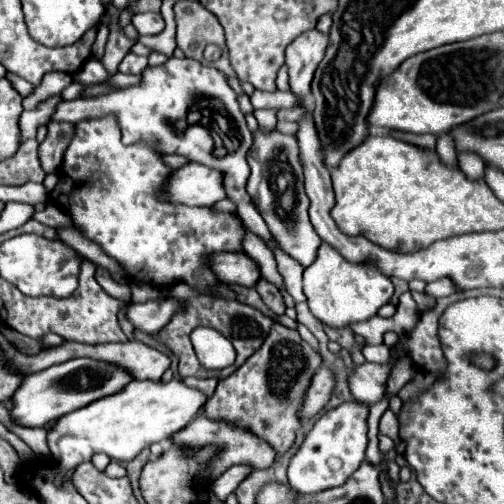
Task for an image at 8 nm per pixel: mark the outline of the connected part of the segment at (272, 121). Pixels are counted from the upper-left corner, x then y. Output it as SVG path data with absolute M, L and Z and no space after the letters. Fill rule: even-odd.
M256 110L254 112L260 128L264 132L272 132L276 128L276 112L268 112L268 110Z

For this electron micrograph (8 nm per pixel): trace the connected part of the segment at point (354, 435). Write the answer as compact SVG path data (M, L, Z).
M344 402L338 408L322 414L314 428L308 432L300 450L290 460L290 488L300 494L314 494L332 486L342 486L352 476L352 472L356 472L358 466L364 462L364 450L368 444L366 418L368 406L356 402Z

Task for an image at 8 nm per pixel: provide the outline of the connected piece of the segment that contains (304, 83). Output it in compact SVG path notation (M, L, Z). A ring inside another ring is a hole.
M316 28L300 34L286 48L286 66L290 70L290 90L292 92L308 98L314 70L324 58L326 48L328 48L328 34L322 34Z

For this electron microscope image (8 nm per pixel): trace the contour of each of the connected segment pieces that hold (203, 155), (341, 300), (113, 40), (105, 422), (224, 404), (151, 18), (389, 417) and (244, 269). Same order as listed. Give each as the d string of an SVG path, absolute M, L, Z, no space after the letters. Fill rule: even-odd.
M168 58L166 64L146 66L140 84L118 88L102 96L58 104L52 120L76 124L106 116L116 118L124 144L144 142L148 148L160 154L180 154L194 164L204 164L222 172L226 196L236 204L236 212L244 220L246 228L258 234L268 248L274 248L274 238L246 192L246 182L250 176L246 156L254 140L246 126L244 112L240 110L238 94L228 84L228 76L224 72L204 66L192 58Z
M322 244L318 248L316 262L304 272L304 294L308 298L310 312L322 324L340 330L376 316L380 306L390 302L394 286L390 278L376 272L376 268L368 268L368 264L348 264L348 260L332 250L332 246Z
M110 6L108 12L112 14L114 20L110 24L110 38L108 38L108 44L106 44L106 52L102 56L102 64L108 70L108 74L116 74L118 72L118 64L130 52L130 46L134 42L128 40L122 30L118 30L118 26L116 26L116 22L118 22L118 10L114 6Z
M132 380L124 390L98 398L88 406L82 406L70 414L58 418L46 432L46 442L60 470L58 476L64 480L66 472L76 470L82 462L90 462L94 454L108 454L116 462L134 460L144 448L154 442L168 440L174 432L184 428L194 420L206 396L194 388L188 388L180 380L170 380L168 384L152 380Z
M274 322L260 350L256 350L236 374L218 382L214 396L206 402L204 414L210 420L220 420L248 430L256 438L270 444L276 456L282 456L294 446L296 432L302 426L300 408L304 404L304 394L320 364L320 354L314 352L296 330Z
M142 12L132 18L132 24L140 34L158 34L164 28L164 18L158 12Z
M386 410L386 412L382 414L378 428L380 428L380 434L386 434L386 436L390 436L394 442L398 442L398 420L396 420L396 416L392 414L392 410Z
M216 252L208 258L208 266L224 284L254 286L260 278L258 264L240 252Z

